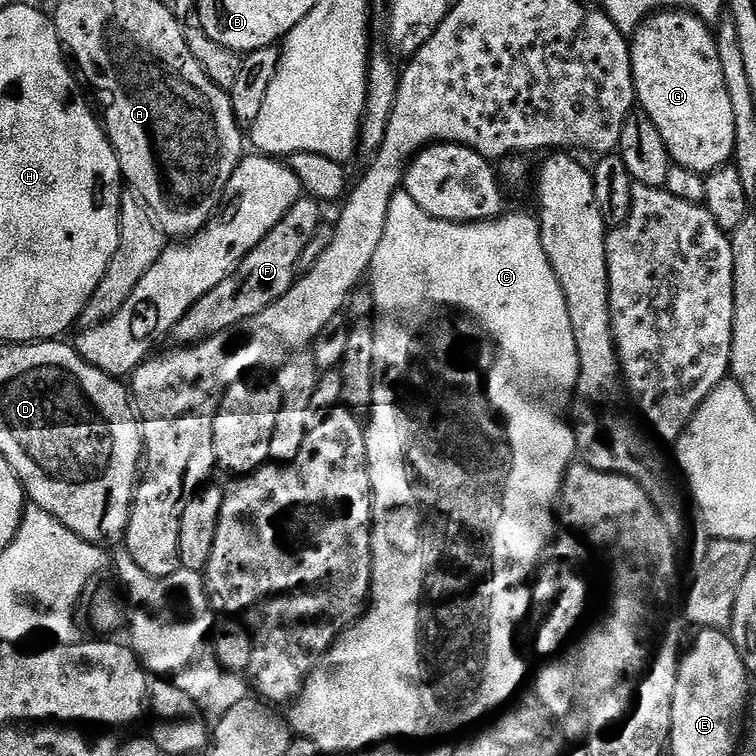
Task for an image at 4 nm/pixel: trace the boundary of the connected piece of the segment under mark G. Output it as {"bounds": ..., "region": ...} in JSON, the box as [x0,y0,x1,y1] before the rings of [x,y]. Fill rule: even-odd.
{"bounds":[630,10,736,174],"region":[[[661,10],[640,23],[630,36],[632,50],[632,77],[636,87],[639,111],[648,115],[658,126],[662,142],[672,158],[673,165],[689,168],[691,172],[711,174],[733,159],[736,150],[736,123],[734,106],[726,90],[722,62],[718,58],[713,29],[703,24],[699,15],[687,10]]]}

